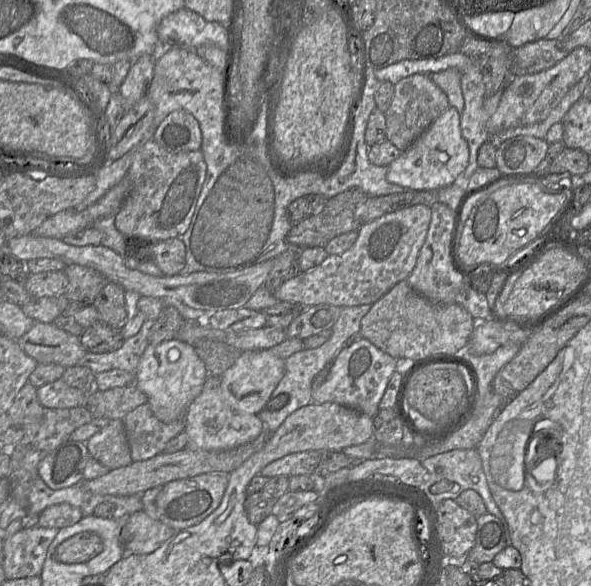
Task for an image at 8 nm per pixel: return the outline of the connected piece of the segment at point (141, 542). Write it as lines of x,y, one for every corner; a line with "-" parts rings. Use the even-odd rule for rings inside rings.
144,511
127,517
120,542
124,554
150,554
175,533
168,525
150,517

